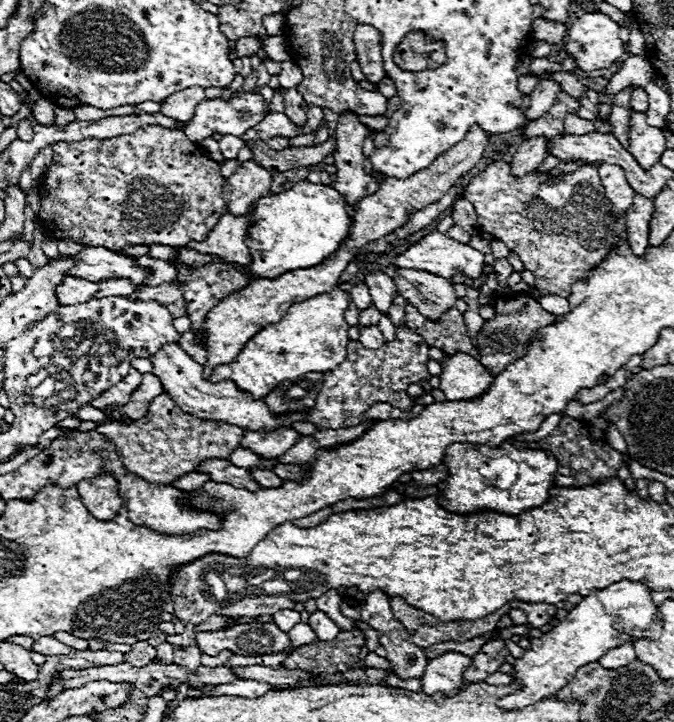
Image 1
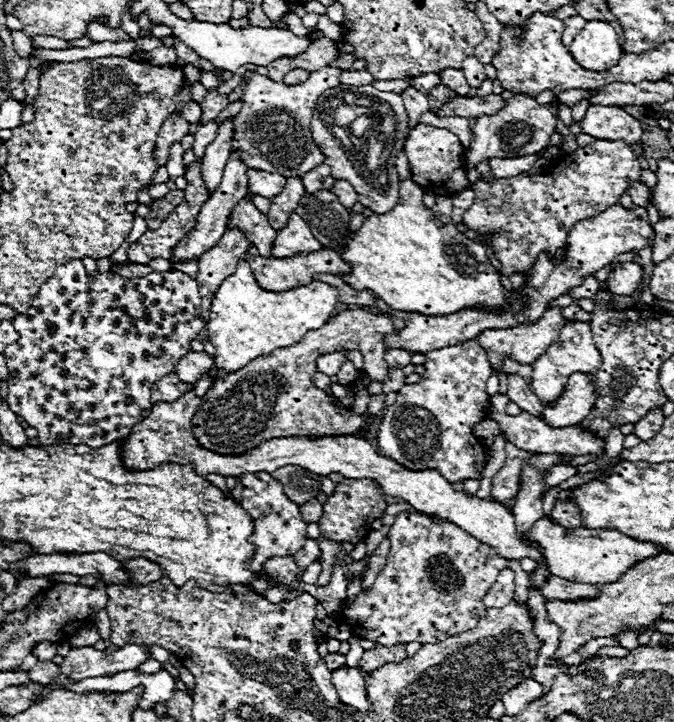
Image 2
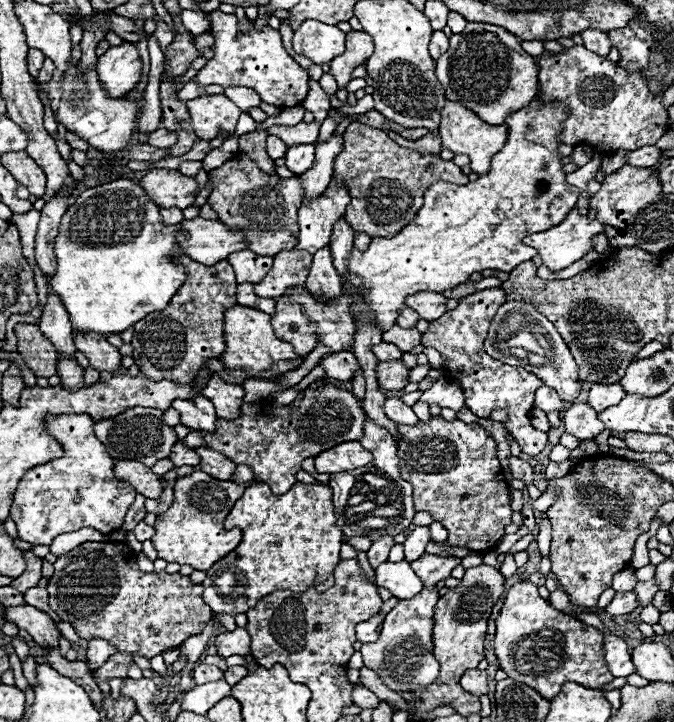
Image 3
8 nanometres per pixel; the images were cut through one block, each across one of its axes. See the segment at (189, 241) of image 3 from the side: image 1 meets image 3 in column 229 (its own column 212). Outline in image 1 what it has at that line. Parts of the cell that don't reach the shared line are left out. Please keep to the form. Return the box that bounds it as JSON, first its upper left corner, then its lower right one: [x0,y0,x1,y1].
[186,212,250,264]

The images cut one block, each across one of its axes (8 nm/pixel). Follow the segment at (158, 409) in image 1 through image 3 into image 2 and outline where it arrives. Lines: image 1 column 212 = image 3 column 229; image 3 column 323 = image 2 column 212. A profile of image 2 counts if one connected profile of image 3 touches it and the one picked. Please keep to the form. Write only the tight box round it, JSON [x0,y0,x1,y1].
[192,308,394,456]

